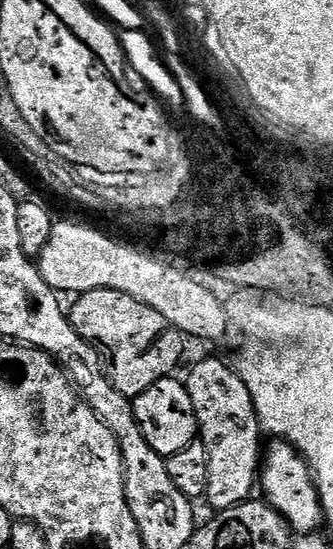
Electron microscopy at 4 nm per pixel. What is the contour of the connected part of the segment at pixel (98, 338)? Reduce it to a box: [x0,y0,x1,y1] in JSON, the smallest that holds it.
[68,288,184,401]

